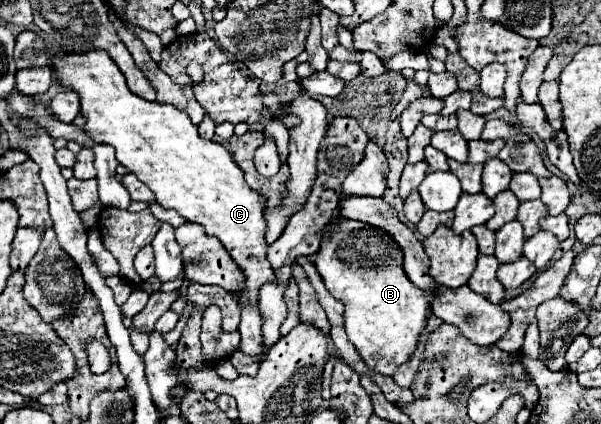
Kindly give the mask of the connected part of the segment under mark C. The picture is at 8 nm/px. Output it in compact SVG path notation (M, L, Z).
M56 53L54 67L58 79L80 95L82 115L86 117L84 129L88 135L98 143L112 145L116 149L118 163L146 183L162 207L172 207L186 221L200 223L206 233L216 237L228 255L232 255L232 261L236 261L246 277L244 289L236 295L242 313L238 329L242 335L240 349L252 357L260 355L264 349L258 291L262 283L268 283L274 277L272 267L266 261L268 245L264 241L264 209L268 199L248 187L242 169L224 145L206 141L198 135L198 129L188 115L172 105L160 105L134 95L108 53Z

